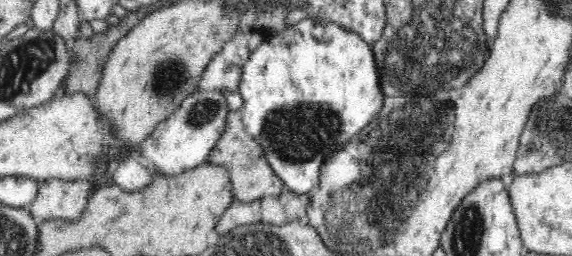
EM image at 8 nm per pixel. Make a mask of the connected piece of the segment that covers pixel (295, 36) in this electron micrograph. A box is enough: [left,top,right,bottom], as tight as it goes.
[238,17,384,193]

